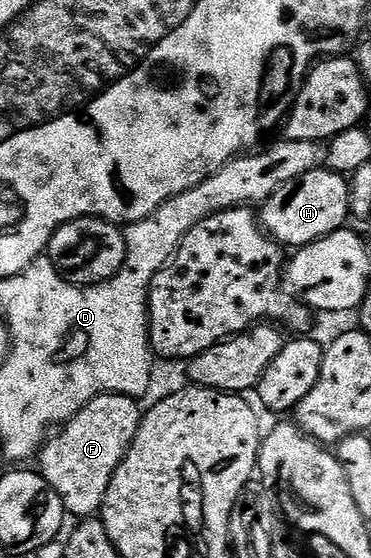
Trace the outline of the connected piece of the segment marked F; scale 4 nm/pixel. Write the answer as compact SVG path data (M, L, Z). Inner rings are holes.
M99 394L40 447L38 472L62 500L69 515L77 514L77 519L84 520L103 506L106 488L110 488L110 480L138 432L141 417L137 399L124 394Z

